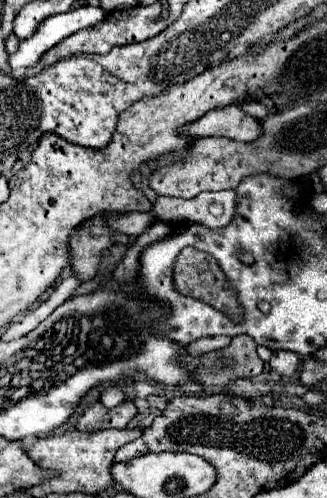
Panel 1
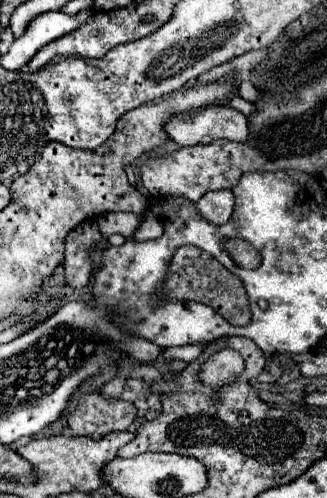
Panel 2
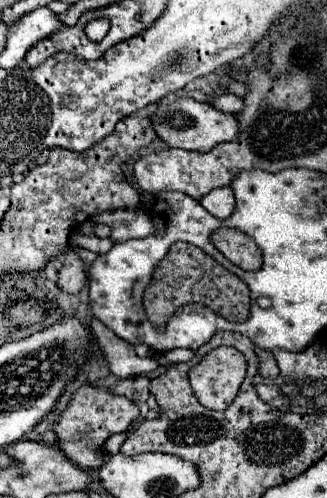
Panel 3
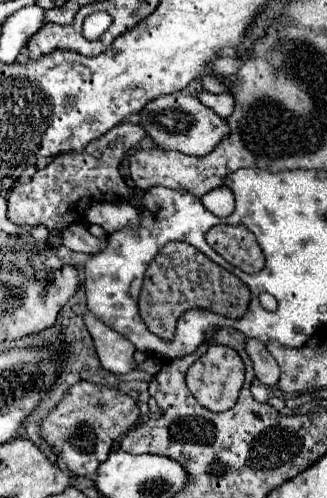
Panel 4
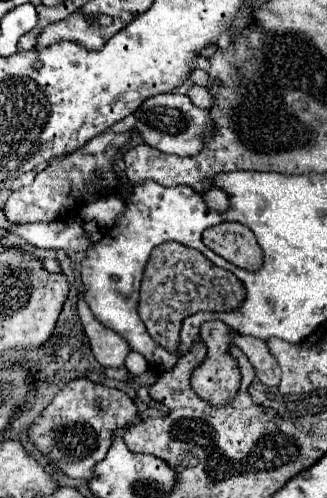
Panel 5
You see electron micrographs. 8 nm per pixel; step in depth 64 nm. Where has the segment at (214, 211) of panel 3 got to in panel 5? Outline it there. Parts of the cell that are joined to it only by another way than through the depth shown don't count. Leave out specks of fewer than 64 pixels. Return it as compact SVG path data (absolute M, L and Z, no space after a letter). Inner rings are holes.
M216 188L208 190L206 196L204 196L204 200L206 200L208 206L210 206L212 210L216 210L216 212L224 212L224 210L228 208L228 196L226 196L222 190L216 190Z

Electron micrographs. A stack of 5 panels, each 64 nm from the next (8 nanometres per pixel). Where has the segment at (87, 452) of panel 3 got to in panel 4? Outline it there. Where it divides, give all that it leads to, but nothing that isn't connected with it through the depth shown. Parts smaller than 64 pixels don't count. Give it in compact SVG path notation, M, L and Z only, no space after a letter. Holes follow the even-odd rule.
M80 380L40 422L40 438L50 444L52 452L74 476L92 476L102 460L110 454L114 440L126 434L136 424L138 416L140 408L128 394Z

